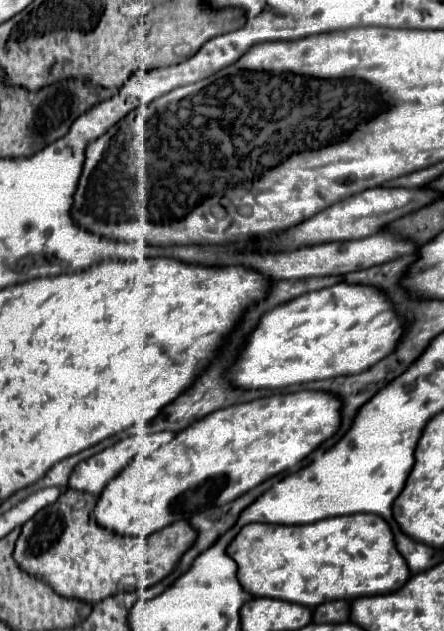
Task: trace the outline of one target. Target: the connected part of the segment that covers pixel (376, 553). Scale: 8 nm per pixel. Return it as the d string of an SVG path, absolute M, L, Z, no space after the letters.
M349 514L309 526L249 524L233 538L227 554L239 566L239 582L253 596L271 596L313 608L327 600L395 592L411 576L395 548L389 524L377 514Z

